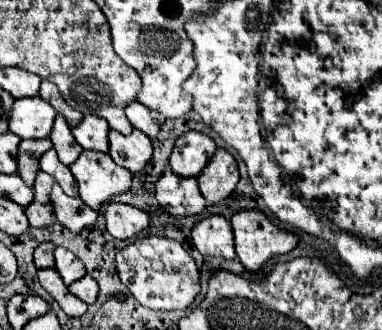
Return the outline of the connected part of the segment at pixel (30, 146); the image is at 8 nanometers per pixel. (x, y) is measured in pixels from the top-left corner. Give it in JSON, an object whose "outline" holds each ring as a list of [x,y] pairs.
{"outline":[[[23,139],[19,143],[19,151],[17,151],[17,175],[29,185],[33,187],[35,175],[39,171],[39,157],[51,149],[51,139],[39,139],[39,141],[31,141],[31,139]]]}

